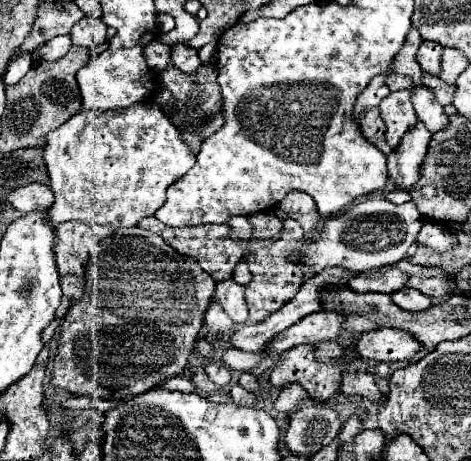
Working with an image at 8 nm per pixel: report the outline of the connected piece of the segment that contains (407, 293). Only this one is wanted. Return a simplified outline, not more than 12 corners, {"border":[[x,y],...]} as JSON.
{"border":[[401,289],[391,295],[405,311],[423,311],[433,305],[429,295],[417,289]]}

